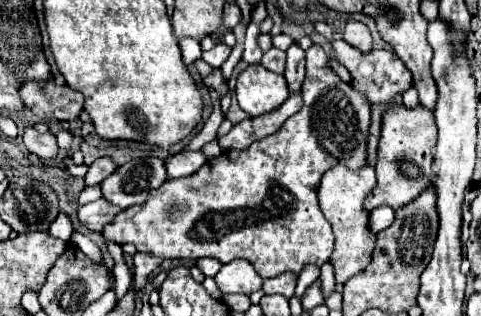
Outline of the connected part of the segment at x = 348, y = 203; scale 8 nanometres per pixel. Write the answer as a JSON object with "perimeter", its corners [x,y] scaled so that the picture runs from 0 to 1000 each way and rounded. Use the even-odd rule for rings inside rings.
{"perimeter":[[[713,522],[692,528],[672,554],[672,573],[663,579],[663,655],[676,680],[676,693],[692,718],[696,744],[696,788],[688,807],[688,832],[696,845],[696,883],[705,896],[717,896],[726,877],[742,870],[763,845],[771,826],[771,801],[780,782],[784,750],[763,718],[763,668],[755,661],[755,630],[767,617],[767,604],[780,592],[780,535],[771,522],[751,528],[746,541],[730,541]]]}

